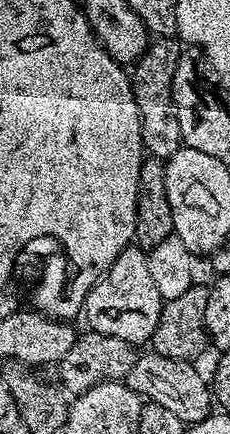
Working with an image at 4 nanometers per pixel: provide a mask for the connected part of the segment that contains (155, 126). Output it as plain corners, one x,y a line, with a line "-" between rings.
155,37
150,40
145,53
130,68
129,78
133,97
141,117
141,137
143,149
148,156
166,161
183,146
181,125
177,125
177,113
171,104
173,89
173,69
181,54
181,43
175,37

